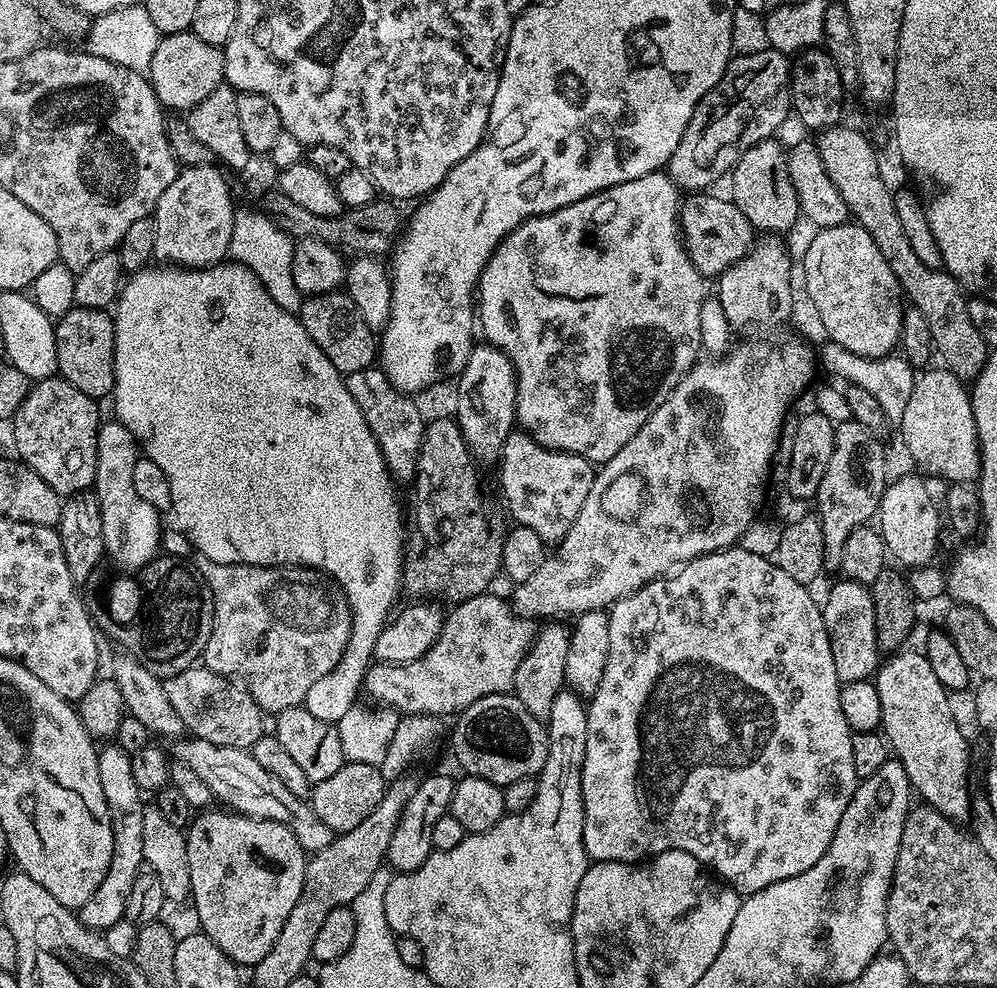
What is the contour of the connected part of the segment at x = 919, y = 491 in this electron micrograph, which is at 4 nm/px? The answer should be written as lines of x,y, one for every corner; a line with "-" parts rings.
902,476
893,483
887,483
880,499
876,522
887,553
907,568
913,570
925,567
934,560
942,516
937,501
935,504
927,486
920,479

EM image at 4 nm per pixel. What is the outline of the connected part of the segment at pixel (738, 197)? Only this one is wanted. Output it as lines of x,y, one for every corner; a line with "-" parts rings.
776,138
763,140
747,148
730,173
732,203
742,210
742,214
746,214
753,229
764,234
784,234
787,228
795,226
796,220
801,219
798,194
788,169
786,148
778,141

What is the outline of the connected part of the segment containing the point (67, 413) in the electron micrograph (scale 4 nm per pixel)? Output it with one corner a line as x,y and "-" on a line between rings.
62,378
35,381
28,389
28,396
18,406
10,421
12,440
16,443
15,455
29,468
35,470
38,478
46,482
62,498
69,498
78,492
87,492
96,483
96,432
100,429
102,417
97,401
82,394
70,382

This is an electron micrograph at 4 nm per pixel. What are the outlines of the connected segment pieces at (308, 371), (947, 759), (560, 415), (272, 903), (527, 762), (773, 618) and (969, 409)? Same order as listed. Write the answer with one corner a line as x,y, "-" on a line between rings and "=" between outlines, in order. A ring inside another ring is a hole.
221,262
211,268
147,266
141,272
131,273
123,281
114,304
114,319
115,419
124,424
126,430
130,430
143,455
149,456
161,468
162,474
166,474
170,482
171,515
176,515
181,530
197,548
195,551
219,564
257,564
263,568
300,565
315,568
335,581
347,598
352,611
352,633
344,656
330,674
322,674
322,678
318,678
318,682
306,690
302,705
310,710
310,714
314,714
314,718
322,718
322,722
327,724
336,724
357,703
355,692
361,691
364,676
373,663
372,651
378,642
378,634
382,634
397,607
396,595
402,592
406,543
404,516
400,513
400,500
396,497
397,481
388,471
388,463
382,458
370,426
366,426
366,418
358,402
350,398
344,376
334,366
334,362
322,354
314,338
306,334
299,315
278,306
278,302
270,298
263,282
245,264
=
897,651
889,655
881,663
874,683
878,690
878,698
882,702
882,732
886,737
895,759
906,770
908,780
912,783
915,795
920,796
925,805
938,810
946,818
957,822
964,822
972,815
972,793
968,788
968,740
952,713
949,693
938,682
934,670
930,670
930,662
924,657
923,651
=
667,171
651,172
642,178
595,192
570,206
548,212
545,216
530,217
494,249
486,262
478,285
478,328
484,331
483,339
487,343
502,349
510,358
516,371
516,424
542,446
552,448
555,452
581,456
596,466
604,464
614,458
614,454
618,454
618,450
622,450
622,446
626,446
626,442
630,442
638,430
642,430
646,418
650,418
650,414
654,414
654,410
666,402
674,386
678,386
680,379
697,363
702,352
700,323
706,299
706,280
684,249
680,230
681,203
681,189
668,177
=
231,810
212,811
201,811
186,829
186,858
190,862
190,886
192,887
190,904
196,907
196,916
200,919
199,931
211,938
218,946
218,950
222,950
222,954
229,956
238,966
245,966
244,964
254,966
258,962
262,962
262,958
266,958
266,954
270,954
286,918
290,918
290,910
294,910
294,902
298,902
298,898
302,894
302,882
308,865
306,853
296,835
284,824
279,824
273,820
256,820
252,816
241,816
240,813
=
490,694
486,698
478,698
469,708
455,717
456,725
452,728
452,752
463,771
470,776
486,778
486,782
498,785
518,782
518,778
539,777
548,757
548,729
534,714
528,712
526,706
515,694
=
741,546
723,548
720,552
711,552
688,561
687,564
677,567
671,574
665,574
659,580
651,580
634,590
628,596
623,596
618,603
607,609
608,629
610,630
610,654
606,654
606,668
602,670
602,680
598,682
598,690
587,701
588,725
586,726
586,758
582,762
582,802
584,803
584,849
589,861
595,862
633,862
643,861
645,858
657,856
667,848
677,848
683,852
694,854
719,879
729,883
741,894
751,894
758,890
766,890
774,882
782,882
786,878
794,878
802,874
802,870
810,870
822,854
830,846
834,838
834,830
838,830
838,822
842,818
842,810
850,802
858,783
854,770
854,746
852,745
853,730
846,726
846,717
842,715
842,702
840,701
840,686
842,681
838,678
838,670
834,670
834,654
830,654
830,638
826,634
826,622
821,605
811,596
809,585
794,582
786,570
777,566
775,559
767,555
751,553
=
939,366
940,368
936,368
934,370
927,369
915,379
915,383
912,390
912,395
906,405
906,409
904,411
904,416
902,416
902,420
898,423
898,430
900,430
900,436
902,438
902,442
909,454
912,458
913,462
926,473
936,476
938,478
944,479
945,483
954,483
954,484
969,484
975,483
979,479
981,462
980,462
980,443
977,438
977,423
974,422
974,414
973,414
973,406
971,393
965,384
965,381
960,380
953,372
949,371
947,368

